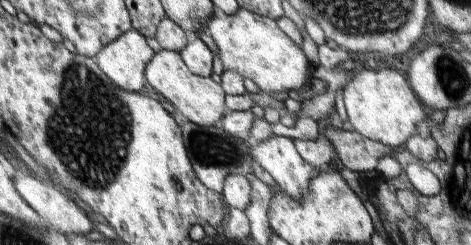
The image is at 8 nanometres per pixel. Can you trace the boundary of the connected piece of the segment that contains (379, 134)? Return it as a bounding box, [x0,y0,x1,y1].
[342,64,424,152]

